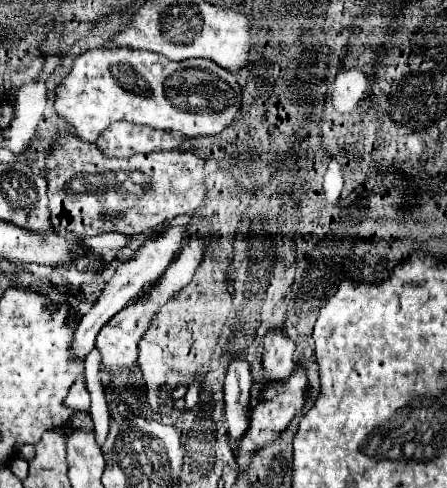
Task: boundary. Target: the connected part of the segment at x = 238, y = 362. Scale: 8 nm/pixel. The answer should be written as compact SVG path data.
M243 357L231 359L225 377L225 421L231 451L237 453L239 439L249 429L249 389L253 385L253 377L249 371L249 363Z

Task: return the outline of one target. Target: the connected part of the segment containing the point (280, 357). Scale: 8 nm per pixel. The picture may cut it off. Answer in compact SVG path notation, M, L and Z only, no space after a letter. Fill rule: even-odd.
M277 329L265 337L263 343L263 381L283 383L295 369L295 343Z

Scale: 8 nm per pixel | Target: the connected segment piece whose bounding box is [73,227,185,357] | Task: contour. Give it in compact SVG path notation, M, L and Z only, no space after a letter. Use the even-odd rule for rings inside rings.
M171 227L171 229L167 229L161 237L151 239L151 241L145 241L145 243L139 247L139 251L135 253L135 257L129 259L129 261L125 261L125 263L109 277L109 281L107 281L107 285L105 285L101 297L99 297L97 303L91 307L91 311L83 317L83 321L79 323L79 327L77 327L77 331L75 331L75 337L73 337L73 353L75 353L77 357L85 357L85 355L95 347L95 337L97 337L99 329L101 329L111 317L115 317L115 315L117 315L123 307L127 307L145 287L149 287L155 279L161 277L163 269L167 269L167 265L169 265L169 261L173 259L173 255L181 249L181 243L183 243L183 239L185 239L185 233L183 233L183 231L185 231L185 227Z

